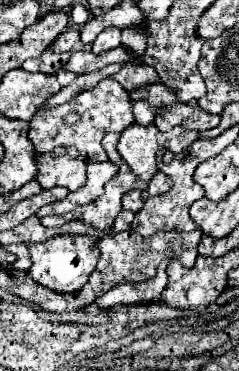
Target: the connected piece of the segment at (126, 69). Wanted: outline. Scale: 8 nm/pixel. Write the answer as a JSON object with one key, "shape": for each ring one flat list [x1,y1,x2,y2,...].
{"shape":[[136,63,136,65,124,65,118,73,110,75,114,81,118,81,126,91,140,89,146,85,156,85,160,83,160,77,156,69,148,67,146,63]]}

